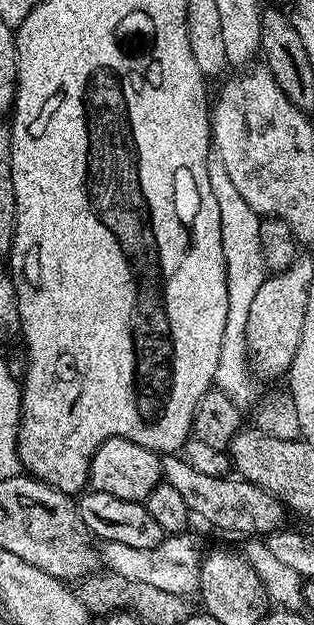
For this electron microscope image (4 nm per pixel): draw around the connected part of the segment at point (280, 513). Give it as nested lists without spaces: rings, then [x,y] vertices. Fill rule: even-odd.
[[[178,453],[168,454],[162,459],[162,481],[173,484],[181,492],[185,504],[192,515],[204,518],[211,526],[219,530],[228,530],[231,534],[251,534],[247,536],[266,536],[284,529],[283,522],[289,517],[289,511],[277,496],[246,480],[214,478],[195,466],[190,466]]]

